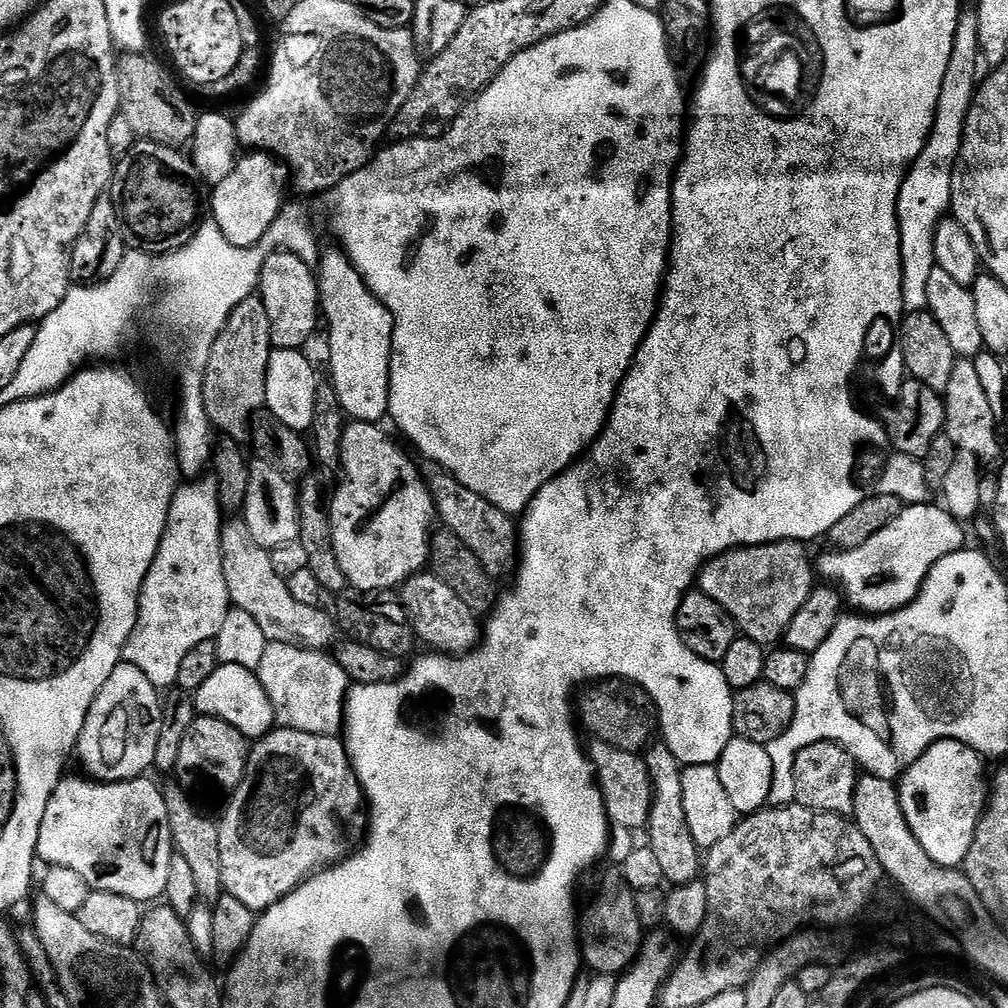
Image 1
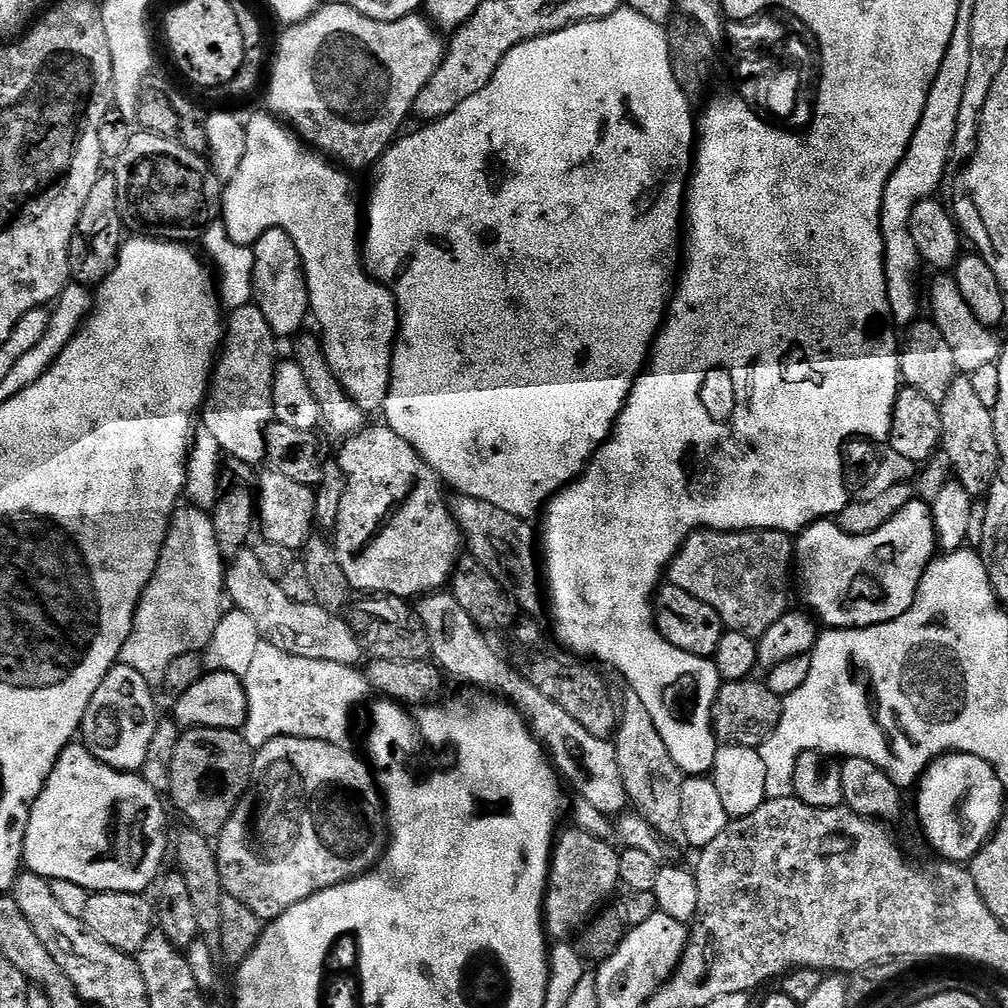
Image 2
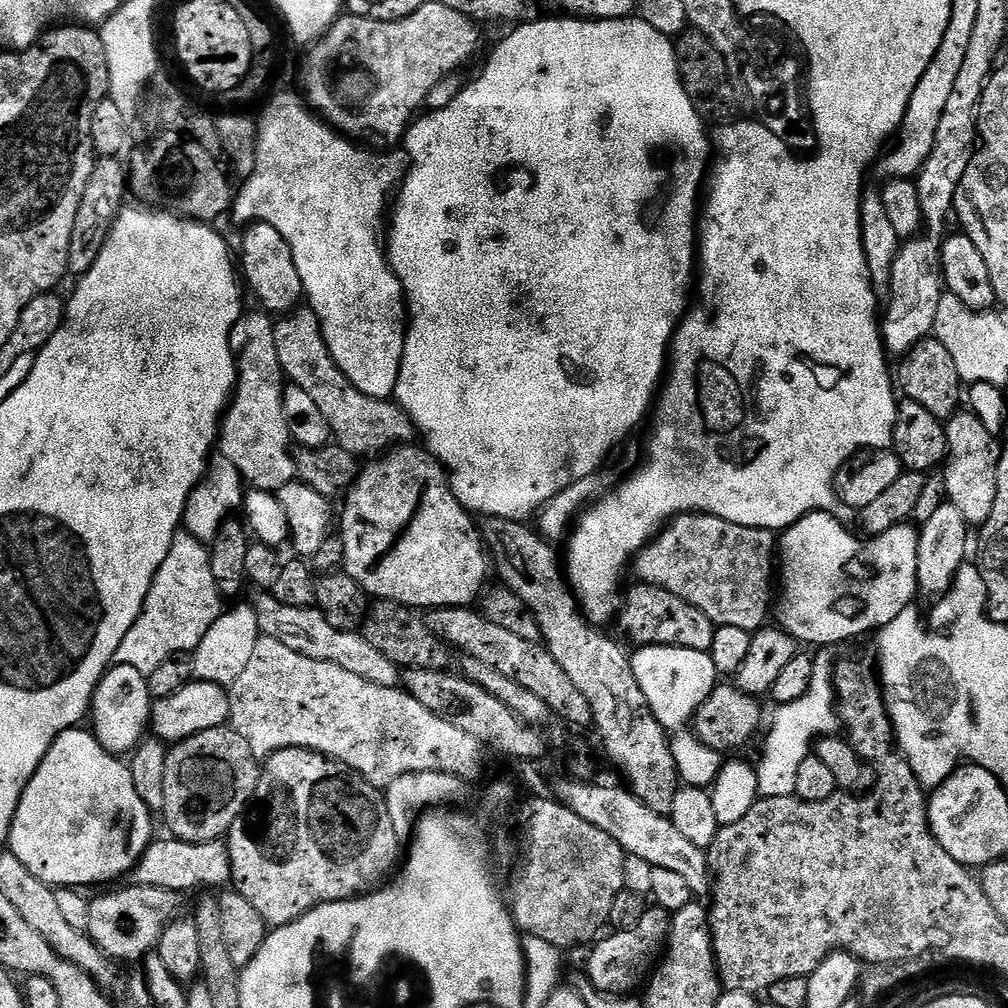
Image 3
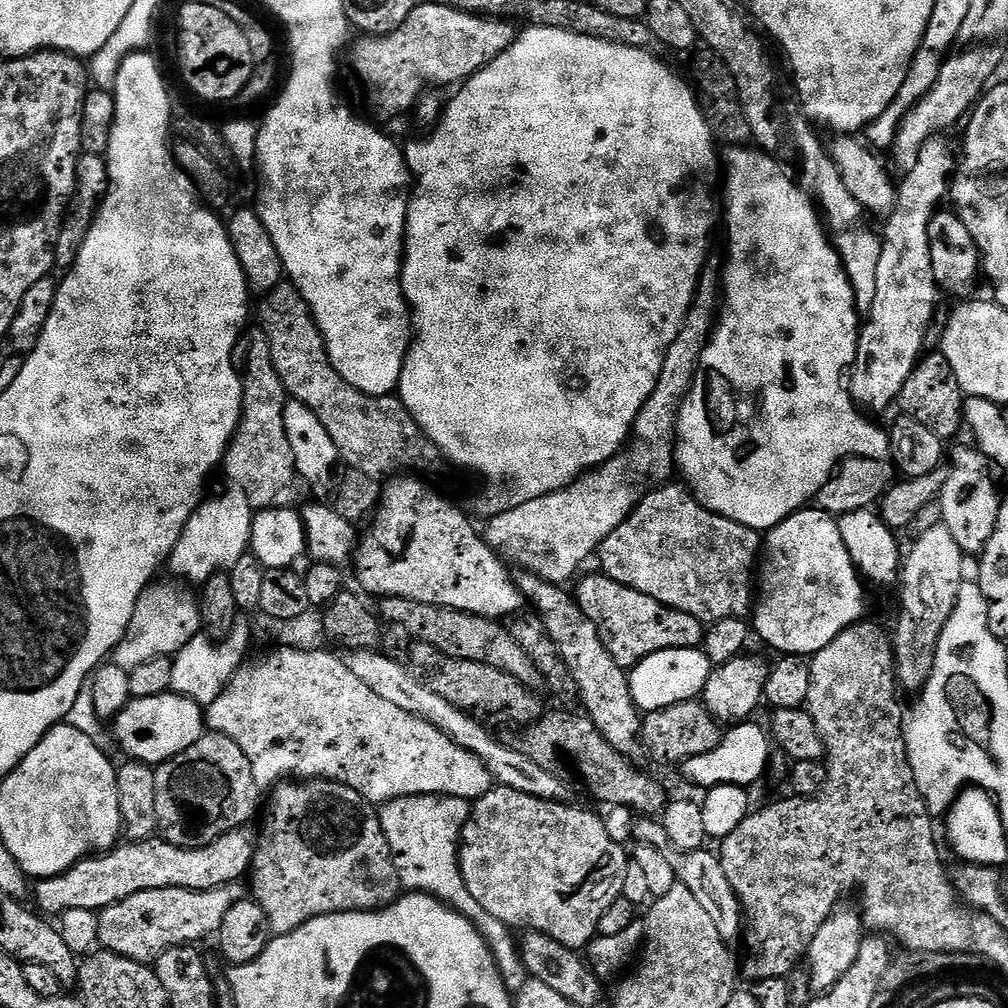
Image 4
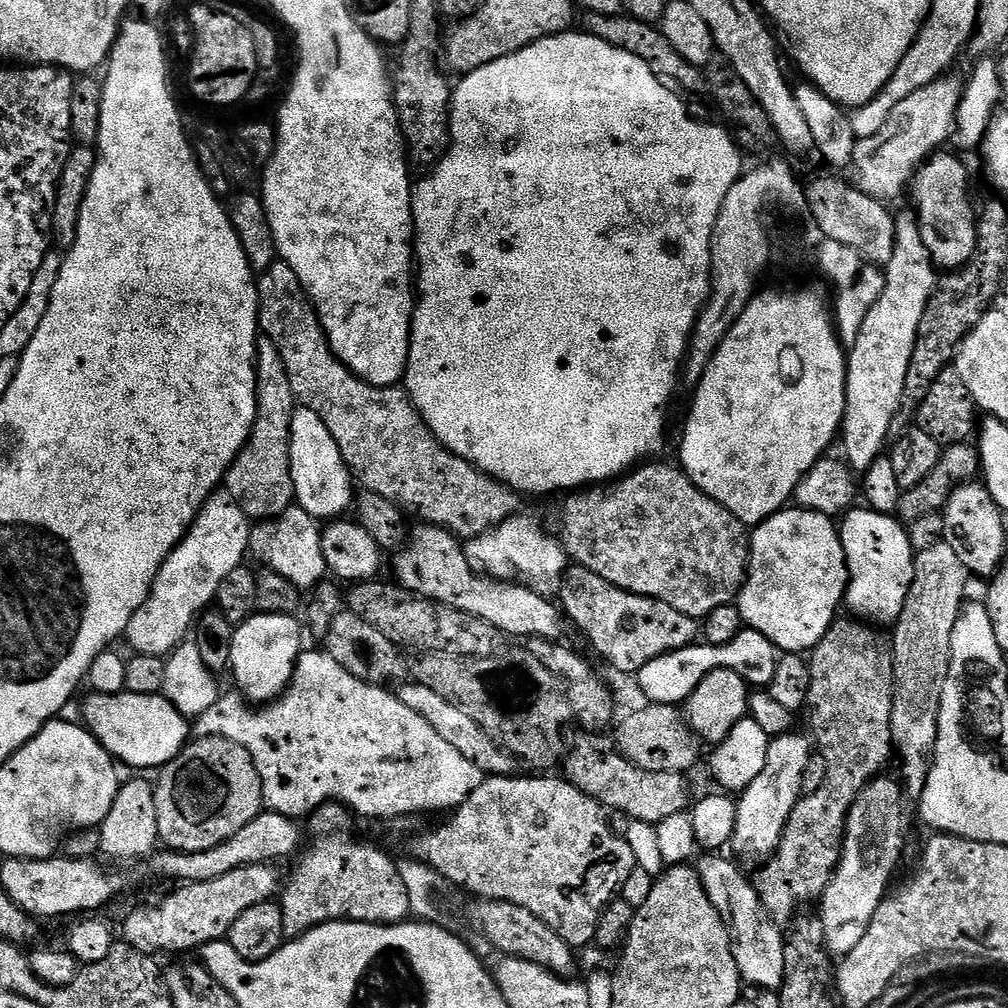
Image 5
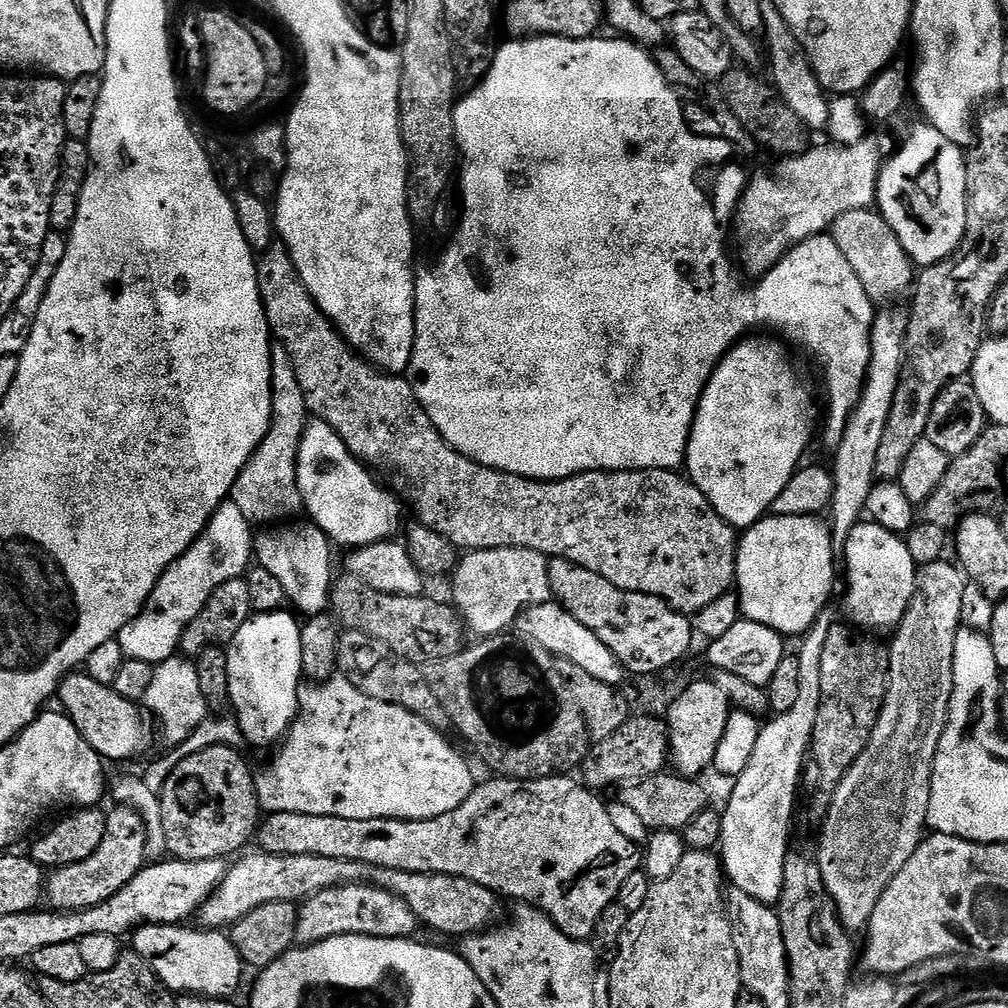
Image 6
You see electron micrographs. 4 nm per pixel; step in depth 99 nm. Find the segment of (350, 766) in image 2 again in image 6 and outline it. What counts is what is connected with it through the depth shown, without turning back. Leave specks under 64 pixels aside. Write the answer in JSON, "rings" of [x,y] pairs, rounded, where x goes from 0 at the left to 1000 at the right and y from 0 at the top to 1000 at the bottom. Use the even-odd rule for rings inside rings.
{"rings":[[[340,877],[319,883],[297,898],[294,907],[294,937],[314,937],[332,929],[370,929],[404,933],[414,928],[415,914],[407,899],[391,887],[369,877]]]}

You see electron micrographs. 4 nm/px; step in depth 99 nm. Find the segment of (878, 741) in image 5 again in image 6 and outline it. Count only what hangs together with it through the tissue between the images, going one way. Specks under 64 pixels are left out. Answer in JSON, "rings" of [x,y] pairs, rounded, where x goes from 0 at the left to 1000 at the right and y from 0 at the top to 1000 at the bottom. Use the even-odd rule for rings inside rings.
{"rings":[[[826,619],[815,645],[815,696],[804,743],[805,753],[810,753],[813,765],[813,787],[806,794],[806,806],[811,812],[820,810],[829,781],[855,744],[859,744],[881,688],[882,642],[857,633],[856,628],[835,619]]]}

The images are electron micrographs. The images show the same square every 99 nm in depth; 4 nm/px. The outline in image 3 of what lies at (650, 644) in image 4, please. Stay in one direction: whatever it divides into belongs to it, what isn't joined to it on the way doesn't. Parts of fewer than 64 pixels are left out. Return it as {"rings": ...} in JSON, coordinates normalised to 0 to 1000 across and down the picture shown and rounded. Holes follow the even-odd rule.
{"rings":[[[631,577],[628,580],[619,599],[617,595],[613,603],[615,623],[628,635],[628,640],[705,648],[711,620],[706,619],[692,601],[685,601],[685,597],[677,597],[673,589],[665,589],[665,585],[657,585],[648,579]]]}

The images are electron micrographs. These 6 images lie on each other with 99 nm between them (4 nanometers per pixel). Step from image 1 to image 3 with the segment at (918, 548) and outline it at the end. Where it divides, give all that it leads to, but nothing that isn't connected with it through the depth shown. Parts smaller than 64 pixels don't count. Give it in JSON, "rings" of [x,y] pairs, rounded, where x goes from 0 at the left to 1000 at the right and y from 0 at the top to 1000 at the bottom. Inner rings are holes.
{"rings":[[[806,508],[791,520],[777,525],[772,536],[772,598],[768,603],[768,615],[795,640],[833,639],[860,627],[868,628],[906,602],[905,594],[911,591],[909,569],[913,530],[908,523],[904,524],[904,519],[898,518],[873,532],[852,536],[829,514],[824,508]]]}

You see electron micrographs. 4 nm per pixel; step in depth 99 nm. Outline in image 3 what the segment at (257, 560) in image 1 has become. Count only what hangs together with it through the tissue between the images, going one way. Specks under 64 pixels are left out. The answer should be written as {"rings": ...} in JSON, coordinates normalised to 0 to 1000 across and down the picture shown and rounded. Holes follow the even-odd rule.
{"rings":[[[262,585],[252,593],[249,592],[250,604],[256,609],[256,621],[261,630],[276,633],[280,641],[288,641],[296,649],[304,649],[304,653],[312,653],[319,657],[331,657],[331,661],[339,661],[339,665],[347,665],[347,669],[355,669],[355,673],[363,673],[363,677],[371,677],[371,681],[392,683],[398,678],[399,664],[397,660],[383,653],[372,641],[367,641],[356,626],[344,627],[327,621],[316,603],[297,603],[284,601],[272,593],[269,586]]]}

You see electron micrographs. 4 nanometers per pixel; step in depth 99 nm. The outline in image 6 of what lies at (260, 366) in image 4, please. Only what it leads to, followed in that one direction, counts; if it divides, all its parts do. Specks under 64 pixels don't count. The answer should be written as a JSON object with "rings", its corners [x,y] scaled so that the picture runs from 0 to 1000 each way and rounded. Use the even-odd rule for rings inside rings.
{"rings":[[[278,340],[270,342],[270,418],[264,427],[264,435],[252,446],[248,458],[240,462],[236,478],[232,478],[228,499],[244,510],[251,522],[274,522],[289,517],[289,512],[302,508],[302,490],[296,482],[296,446],[302,441],[301,429],[308,423],[308,410],[300,383],[296,383],[296,371],[292,371],[292,359]]]}

